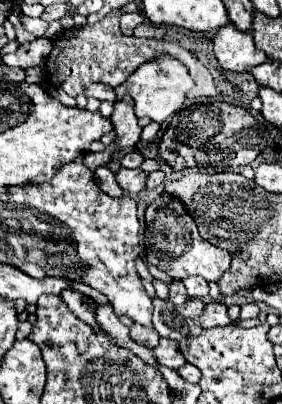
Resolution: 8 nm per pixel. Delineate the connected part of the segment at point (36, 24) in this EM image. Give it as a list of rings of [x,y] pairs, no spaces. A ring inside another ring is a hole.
[[[22,18],[22,22],[24,22],[24,26],[26,26],[26,30],[30,30],[34,36],[44,36],[44,32],[46,32],[46,28],[48,28],[48,22],[44,22],[44,20],[40,20],[40,18]]]

